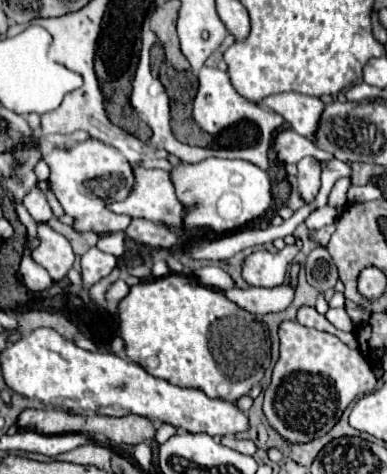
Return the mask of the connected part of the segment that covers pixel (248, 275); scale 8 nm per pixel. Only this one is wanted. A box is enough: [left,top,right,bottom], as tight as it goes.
[243,240,301,286]

